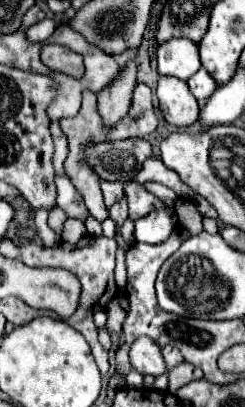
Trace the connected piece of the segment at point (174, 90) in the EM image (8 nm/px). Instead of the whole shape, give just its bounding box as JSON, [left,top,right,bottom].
[157,77,199,127]

